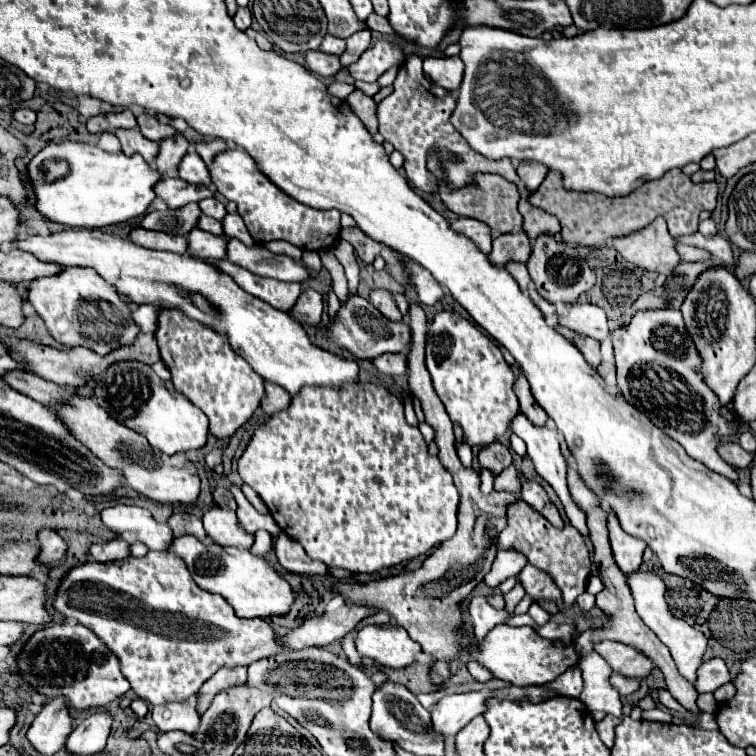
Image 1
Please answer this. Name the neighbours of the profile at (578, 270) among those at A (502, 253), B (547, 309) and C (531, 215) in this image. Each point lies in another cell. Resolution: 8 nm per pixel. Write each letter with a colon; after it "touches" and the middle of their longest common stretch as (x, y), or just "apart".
A: touches (530, 251)
B: touches (540, 294)
C: touches (542, 233)

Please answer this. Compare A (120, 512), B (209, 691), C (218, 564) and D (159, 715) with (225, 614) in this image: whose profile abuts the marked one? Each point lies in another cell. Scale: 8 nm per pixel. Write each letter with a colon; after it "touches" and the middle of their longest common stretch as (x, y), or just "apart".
A: touches (159, 551)
B: touches (217, 670)
C: touches (213, 592)
D: touches (175, 699)

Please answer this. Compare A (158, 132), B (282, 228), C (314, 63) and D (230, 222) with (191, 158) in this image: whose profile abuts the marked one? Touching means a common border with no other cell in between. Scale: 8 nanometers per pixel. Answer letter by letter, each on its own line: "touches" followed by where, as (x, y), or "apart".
A: apart
B: touches (209, 174)
C: apart
D: apart

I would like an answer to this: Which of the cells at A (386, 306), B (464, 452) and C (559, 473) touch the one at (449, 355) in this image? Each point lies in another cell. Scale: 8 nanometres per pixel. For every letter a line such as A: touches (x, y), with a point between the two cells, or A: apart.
A: apart
B: touches (467, 440)
C: touches (512, 419)

